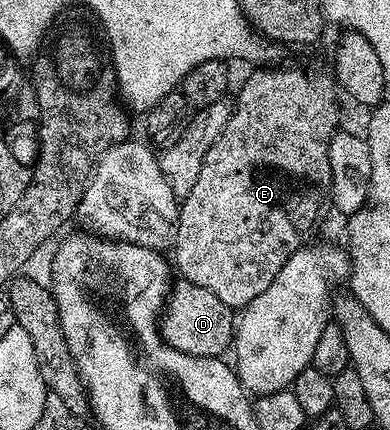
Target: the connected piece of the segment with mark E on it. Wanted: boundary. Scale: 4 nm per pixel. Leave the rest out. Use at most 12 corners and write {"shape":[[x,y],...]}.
{"shape":[[255,69],[182,196],[184,280],[242,309],[331,194],[330,74]]}

